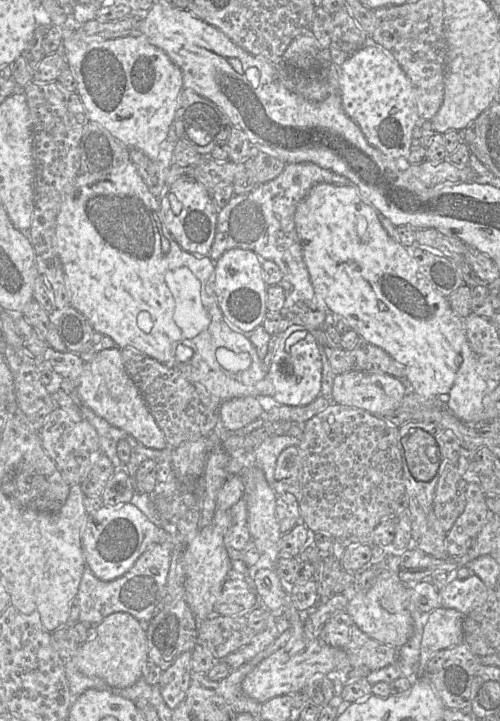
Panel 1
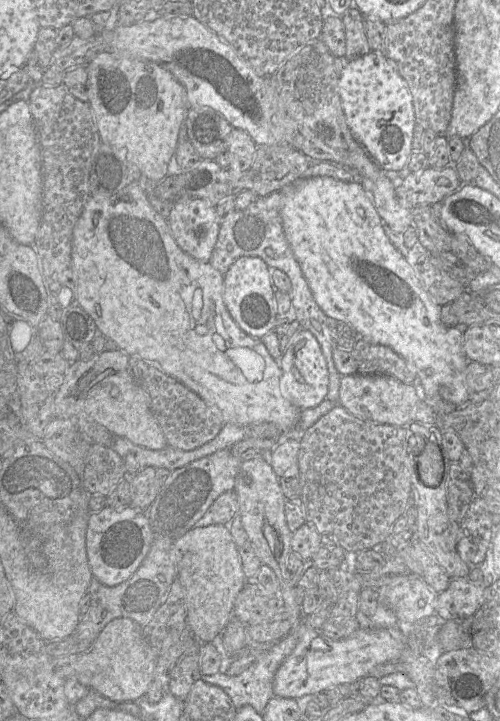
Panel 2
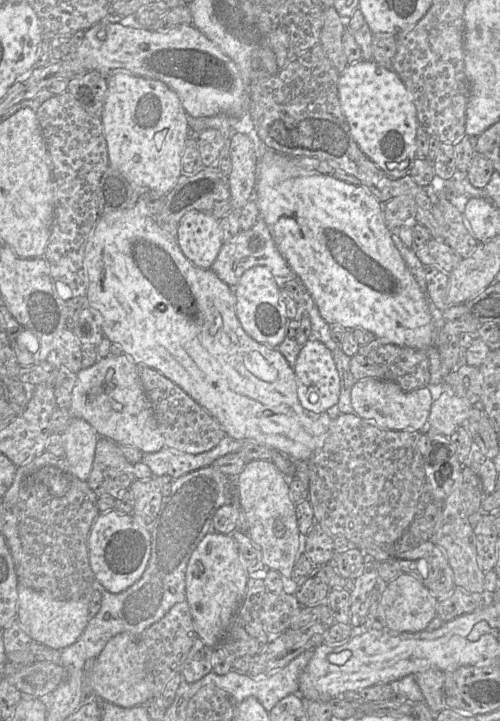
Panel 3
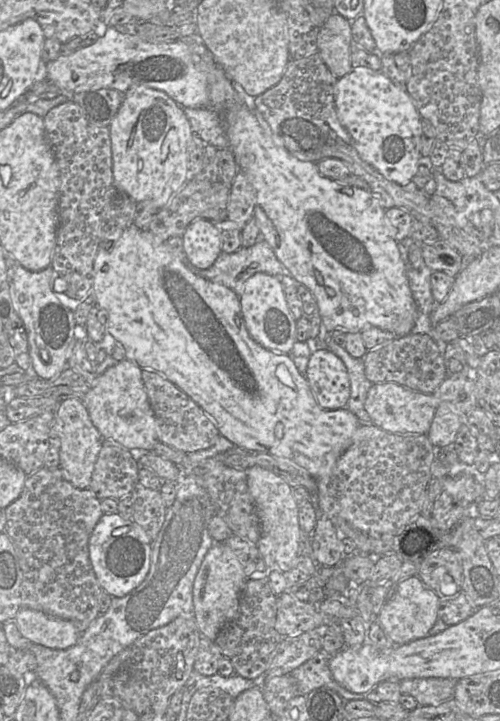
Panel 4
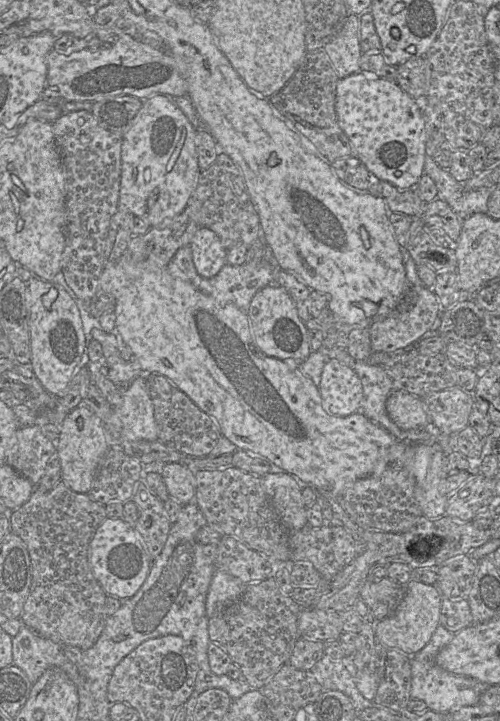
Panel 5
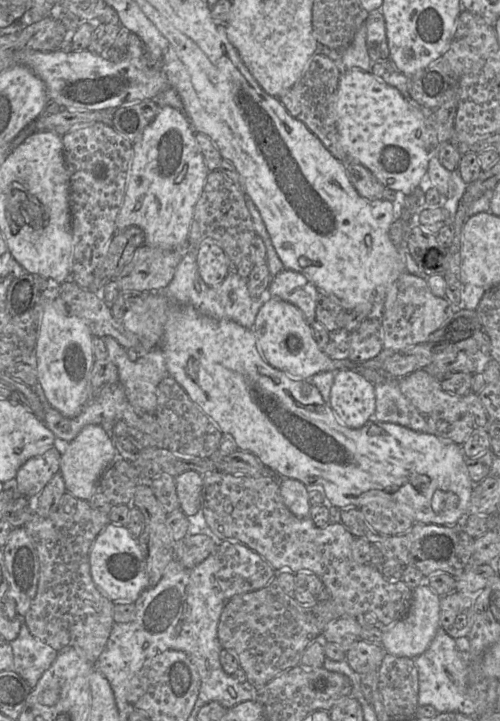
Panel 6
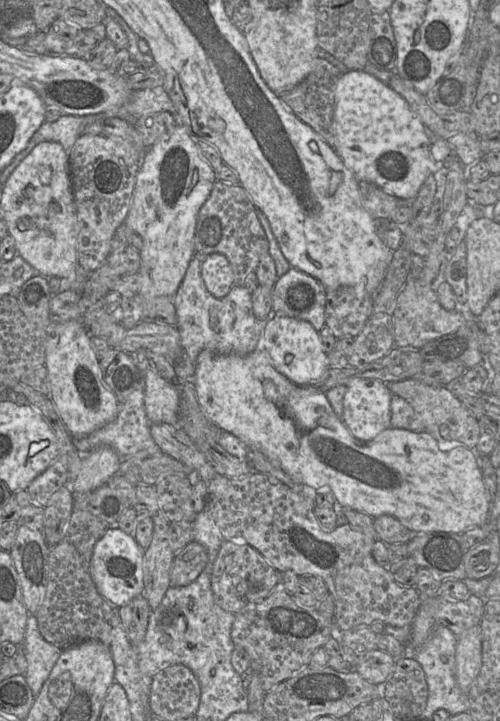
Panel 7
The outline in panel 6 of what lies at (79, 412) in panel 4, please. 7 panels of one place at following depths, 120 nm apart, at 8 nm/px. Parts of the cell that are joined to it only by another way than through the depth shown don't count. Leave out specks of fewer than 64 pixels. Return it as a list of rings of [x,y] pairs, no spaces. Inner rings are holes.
[[[96,424],[85,426],[74,440],[63,446],[60,472],[67,491],[76,498],[89,501],[95,493],[101,474],[118,456],[111,438],[102,426]]]

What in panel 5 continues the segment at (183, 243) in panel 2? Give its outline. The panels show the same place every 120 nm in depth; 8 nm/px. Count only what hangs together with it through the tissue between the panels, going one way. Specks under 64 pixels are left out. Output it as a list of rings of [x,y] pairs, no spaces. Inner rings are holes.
[[[199,227],[189,247],[197,273],[205,278],[215,276],[227,263],[227,249],[218,235],[209,228]]]

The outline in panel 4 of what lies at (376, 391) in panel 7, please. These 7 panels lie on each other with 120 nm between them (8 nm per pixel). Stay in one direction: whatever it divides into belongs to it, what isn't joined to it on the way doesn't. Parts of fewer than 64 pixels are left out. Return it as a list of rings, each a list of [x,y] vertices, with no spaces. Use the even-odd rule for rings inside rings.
[[[318,347],[311,354],[305,378],[321,408],[346,407],[351,393],[348,371],[343,361],[328,348]]]

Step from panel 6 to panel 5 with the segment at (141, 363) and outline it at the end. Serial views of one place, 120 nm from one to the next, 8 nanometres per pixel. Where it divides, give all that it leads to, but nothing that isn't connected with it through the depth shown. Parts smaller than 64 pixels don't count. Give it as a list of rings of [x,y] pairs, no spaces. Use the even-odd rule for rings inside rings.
[[[94,327],[90,334],[92,339],[102,345],[103,356],[99,363],[107,363],[108,377],[115,385],[124,387],[134,378],[145,376],[146,373],[135,359],[126,361],[121,357],[117,339],[113,333],[106,332],[100,327]]]

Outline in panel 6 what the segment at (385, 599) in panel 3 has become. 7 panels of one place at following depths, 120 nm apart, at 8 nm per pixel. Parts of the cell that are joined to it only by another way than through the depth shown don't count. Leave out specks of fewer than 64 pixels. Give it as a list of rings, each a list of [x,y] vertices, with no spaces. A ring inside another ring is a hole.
[[[428,584],[413,590],[412,602],[406,615],[396,621],[382,635],[381,647],[396,656],[416,658],[426,651],[440,627],[441,597]]]

